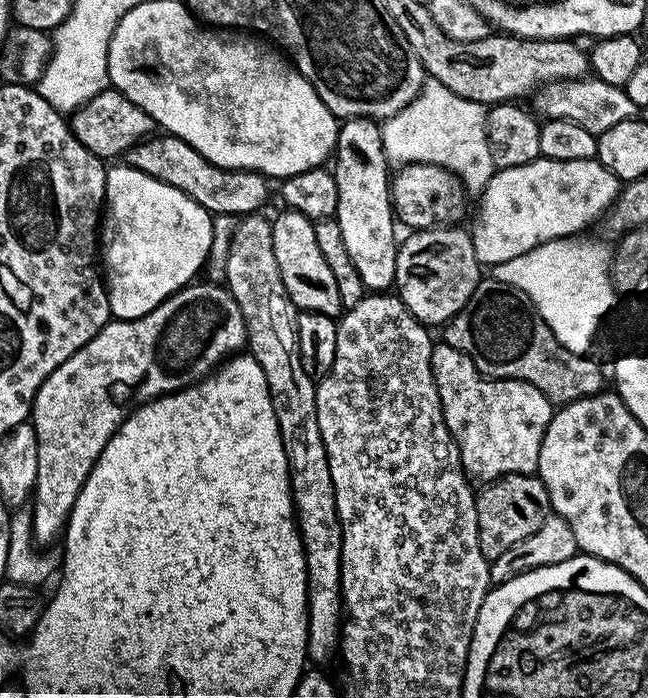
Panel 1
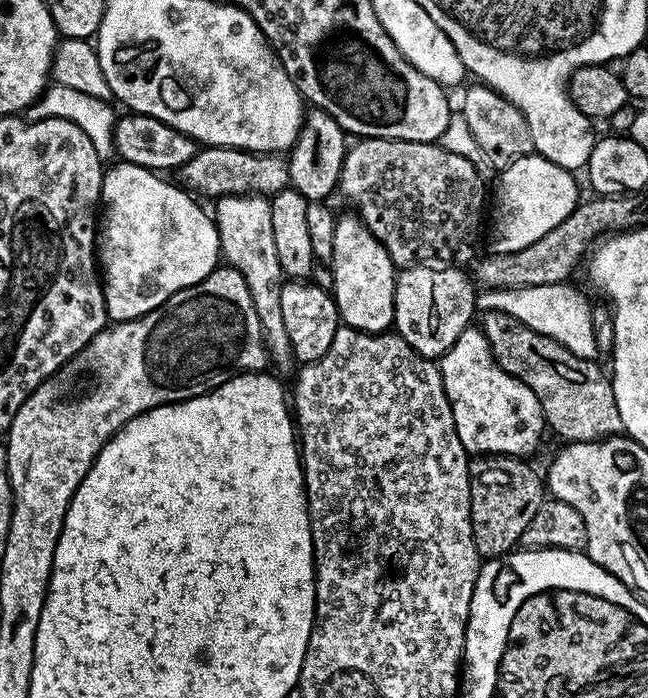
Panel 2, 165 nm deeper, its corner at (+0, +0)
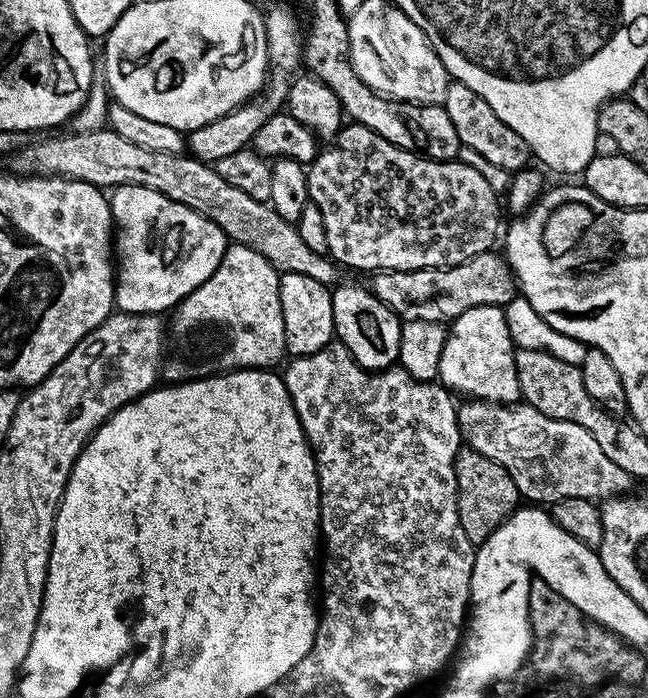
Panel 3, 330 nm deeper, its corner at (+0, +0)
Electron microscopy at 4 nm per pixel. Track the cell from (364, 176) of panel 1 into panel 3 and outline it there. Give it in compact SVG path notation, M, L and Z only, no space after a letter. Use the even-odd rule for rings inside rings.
M360 284L339 285L338 290L332 292L332 309L334 310L334 336L339 343L346 346L346 350L367 372L382 372L385 368L393 367L400 359L400 329L402 327L401 317L390 310L373 294L371 287Z

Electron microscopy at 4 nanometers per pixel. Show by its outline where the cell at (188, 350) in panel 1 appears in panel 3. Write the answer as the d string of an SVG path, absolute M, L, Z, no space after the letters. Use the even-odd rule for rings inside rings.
M229 243L218 270L214 270L214 274L210 274L202 286L180 301L171 313L170 332L177 336L176 349L173 352L171 349L162 361L163 379L168 384L185 384L188 380L201 380L222 372L237 372L240 368L275 369L275 364L286 356L280 277L281 273L266 258L262 258L258 250L250 250L245 244Z

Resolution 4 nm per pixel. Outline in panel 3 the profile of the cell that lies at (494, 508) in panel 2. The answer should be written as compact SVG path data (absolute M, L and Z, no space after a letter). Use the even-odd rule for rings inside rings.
M461 447L456 456L456 509L462 530L474 546L484 544L521 504L522 497L518 486L514 486L514 478L510 478L498 462L486 458L486 454L478 454L478 450Z

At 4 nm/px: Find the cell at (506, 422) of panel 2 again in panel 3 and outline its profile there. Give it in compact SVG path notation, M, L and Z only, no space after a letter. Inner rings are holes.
M474 306L451 321L444 337L439 383L461 397L515 405L521 399L516 353L503 307Z

